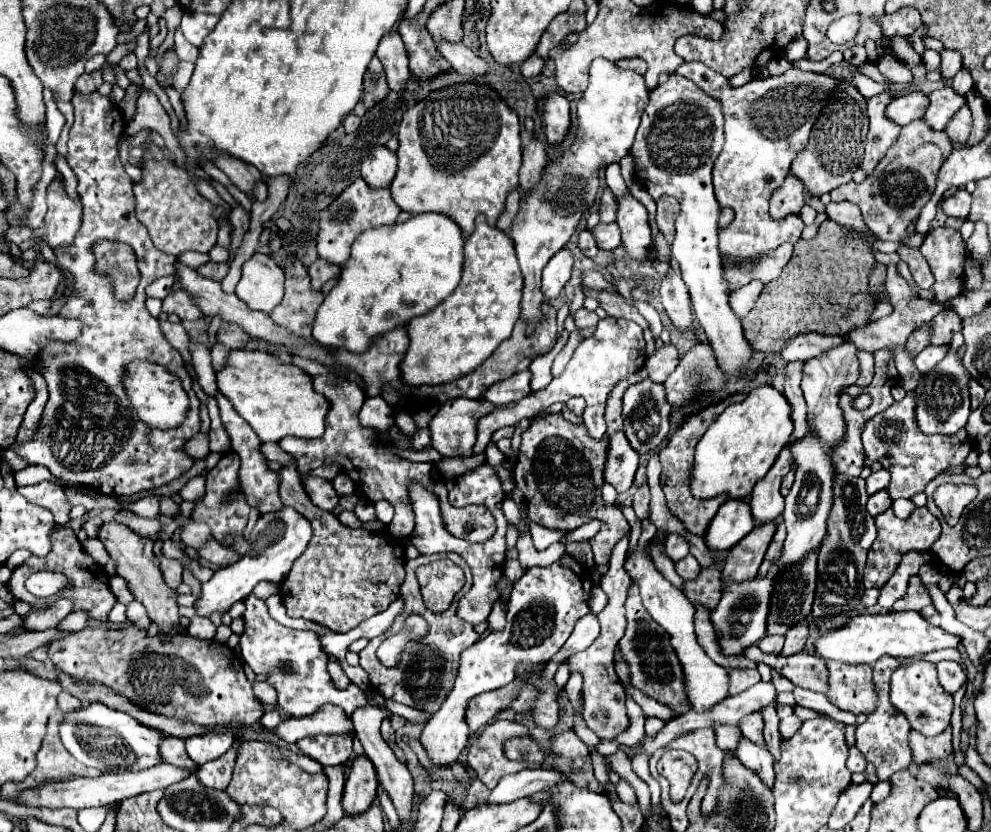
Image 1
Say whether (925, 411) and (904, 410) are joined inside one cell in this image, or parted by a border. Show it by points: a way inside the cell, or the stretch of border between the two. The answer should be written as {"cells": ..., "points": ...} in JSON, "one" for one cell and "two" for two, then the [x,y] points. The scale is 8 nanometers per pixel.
{"cells":"two","points":[[914,391],[916,397],[915,415],[917,425],[920,427],[920,430],[924,434],[953,436],[954,434],[957,434],[960,430],[965,429]]}

